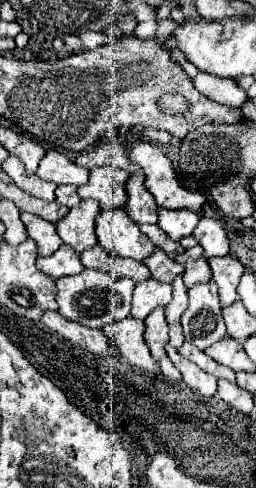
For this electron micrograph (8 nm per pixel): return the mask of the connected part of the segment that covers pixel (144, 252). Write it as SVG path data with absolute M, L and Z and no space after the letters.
M124 209L100 211L96 221L98 243L114 257L130 257L144 261L156 251L156 245L142 235L136 223L130 223L130 217Z

